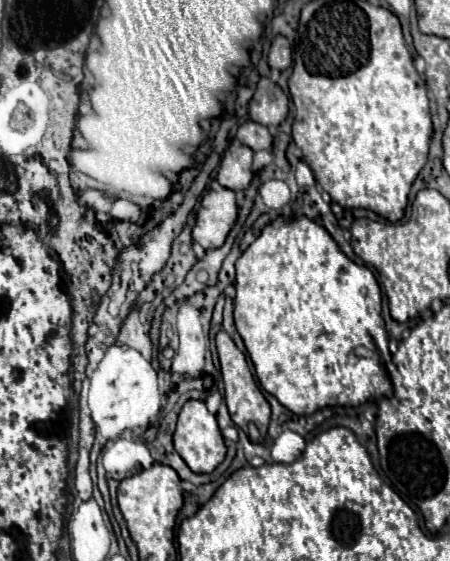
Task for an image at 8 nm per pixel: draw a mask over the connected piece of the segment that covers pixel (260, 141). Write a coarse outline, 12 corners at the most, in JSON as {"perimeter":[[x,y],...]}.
{"perimeter":[[252,122],[238,128],[236,138],[254,152],[270,150],[268,128]]}

